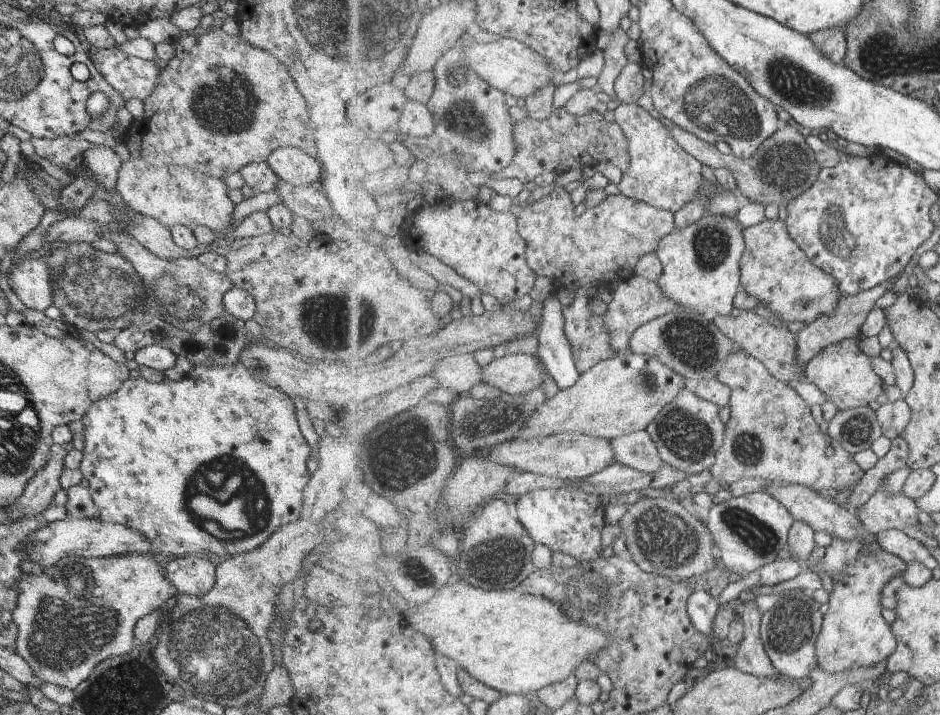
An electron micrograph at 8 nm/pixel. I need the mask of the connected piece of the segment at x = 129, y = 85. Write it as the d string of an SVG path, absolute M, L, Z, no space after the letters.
M86 48L95 70L116 90L126 102L129 98L137 98L142 102L156 85L156 76L161 70L146 61L132 55L112 49Z

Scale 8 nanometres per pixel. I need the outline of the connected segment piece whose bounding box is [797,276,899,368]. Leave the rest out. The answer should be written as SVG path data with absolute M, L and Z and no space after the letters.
M899 276L890 280L890 282L883 282L881 286L861 291L859 296L845 296L843 306L839 307L837 314L831 316L822 316L817 322L811 323L803 327L798 333L798 347L797 347L797 362L801 367L807 366L814 356L817 356L826 346L838 343L840 340L851 339L852 336L861 335L862 326L868 319L870 312L875 308L877 300L891 292L893 283Z

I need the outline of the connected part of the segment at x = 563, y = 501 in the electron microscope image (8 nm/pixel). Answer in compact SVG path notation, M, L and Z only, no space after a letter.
M535 487L518 498L513 508L524 527L533 535L537 544L548 546L554 553L564 552L578 561L593 562L603 554L605 530L604 505L594 493L573 490Z

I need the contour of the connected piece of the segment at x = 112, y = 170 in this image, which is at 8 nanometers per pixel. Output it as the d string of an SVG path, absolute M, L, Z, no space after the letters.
M94 145L90 150L84 151L82 155L84 165L92 171L98 184L105 191L113 193L116 188L116 174L121 164L113 148Z

